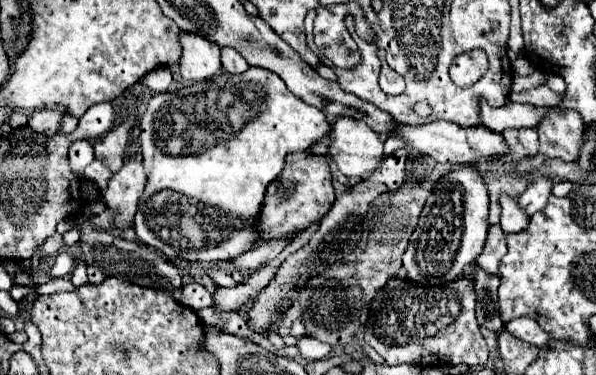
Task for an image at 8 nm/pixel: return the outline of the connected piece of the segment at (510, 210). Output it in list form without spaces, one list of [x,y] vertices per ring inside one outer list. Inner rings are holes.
[[[503,199],[503,211],[501,211],[501,229],[505,233],[523,231],[529,223],[529,217],[523,215],[517,207],[517,199]]]

